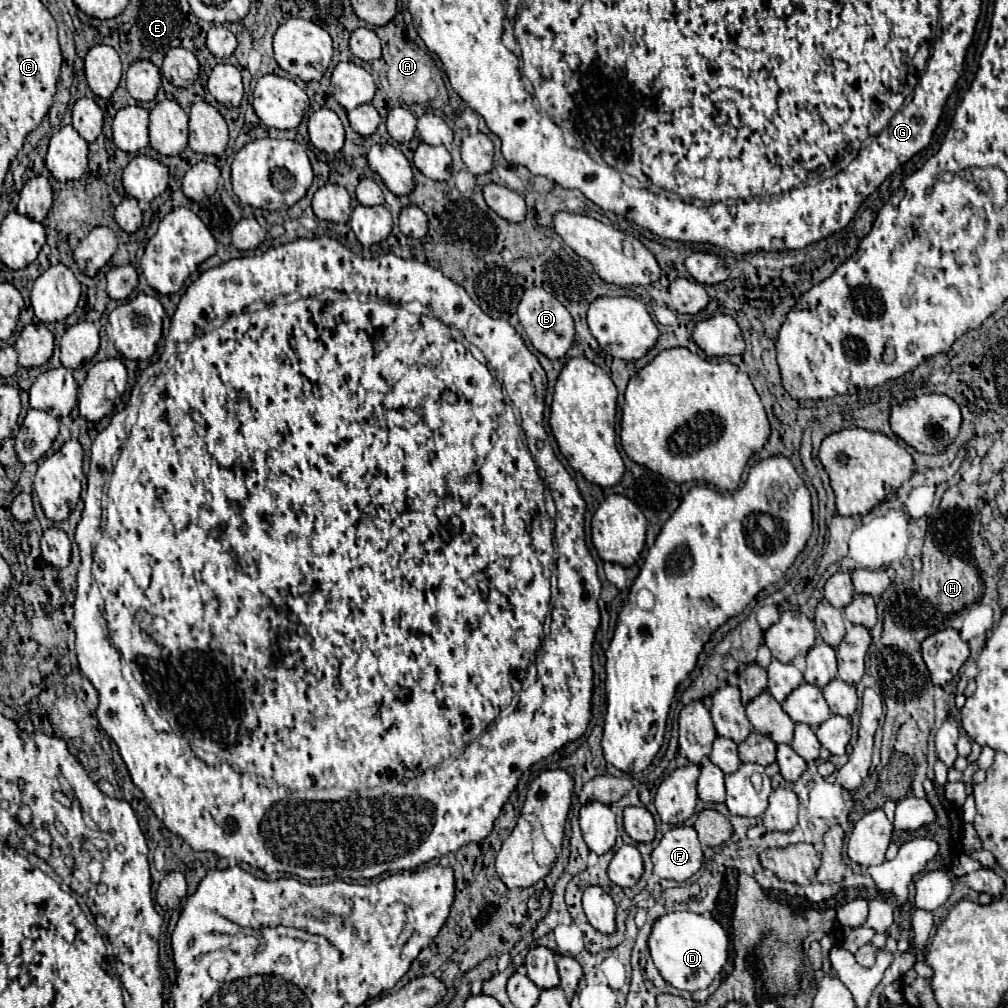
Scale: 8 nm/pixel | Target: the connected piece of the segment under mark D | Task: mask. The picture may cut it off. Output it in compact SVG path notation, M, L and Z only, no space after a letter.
M671 912L661 916L649 936L649 950L663 980L677 990L695 992L707 988L729 958L729 938L713 918L693 912Z

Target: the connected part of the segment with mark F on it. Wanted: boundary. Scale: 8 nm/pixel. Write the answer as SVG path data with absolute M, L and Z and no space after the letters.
M677 826L665 832L659 846L653 850L651 860L659 878L675 882L689 880L703 866L703 850L695 828Z

